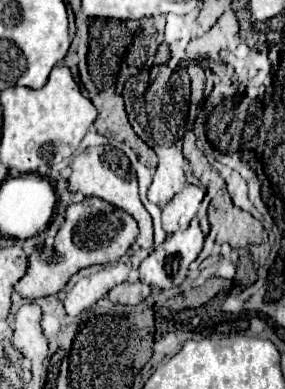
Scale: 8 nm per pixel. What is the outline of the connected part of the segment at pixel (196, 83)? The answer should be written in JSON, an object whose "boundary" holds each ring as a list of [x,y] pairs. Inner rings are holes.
{"boundary":[[[190,65],[190,67],[188,67],[188,73],[190,73],[191,80],[190,97],[193,98],[204,97],[203,92],[206,83],[204,69],[202,69],[202,67],[198,67],[198,65]]]}

